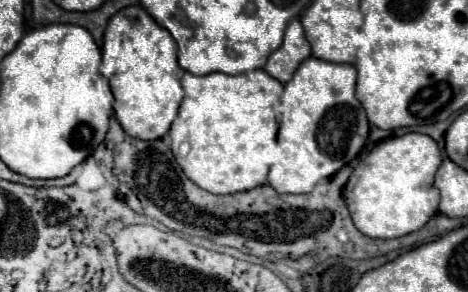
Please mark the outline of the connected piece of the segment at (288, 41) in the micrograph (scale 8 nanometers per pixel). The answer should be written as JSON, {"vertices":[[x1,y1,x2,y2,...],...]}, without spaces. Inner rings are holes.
{"vertices":[[294,18,286,28,282,46,268,56,268,62,266,62,264,70,270,76,274,76,276,80,288,82,288,80,292,80,292,74,296,72,298,64,302,60,306,60,310,54,312,54,310,52,310,42,304,36,300,20]]}

